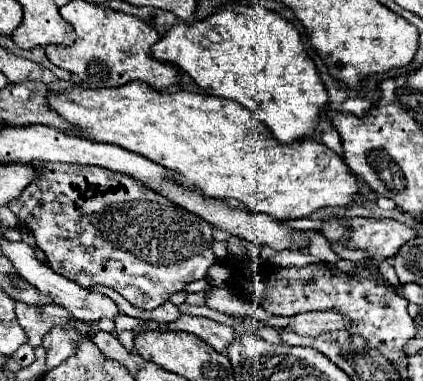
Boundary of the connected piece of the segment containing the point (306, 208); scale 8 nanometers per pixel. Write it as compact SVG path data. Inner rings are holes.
M127 82L119 88L83 88L75 84L65 92L49 92L49 106L63 116L65 122L81 130L81 136L91 142L115 144L135 154L159 162L159 166L173 172L173 180L197 190L205 198L227 200L235 198L253 212L271 214L279 220L303 218L325 206L347 206L355 200L357 178L347 164L333 154L325 144L315 140L297 140L293 144L279 144L269 128L259 122L245 106L205 94L175 92L163 94L149 88L145 82Z

